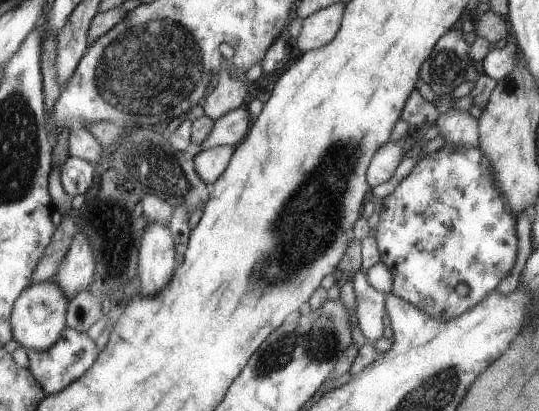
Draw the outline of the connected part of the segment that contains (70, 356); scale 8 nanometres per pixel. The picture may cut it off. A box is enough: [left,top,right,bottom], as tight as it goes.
[26,326,100,395]

